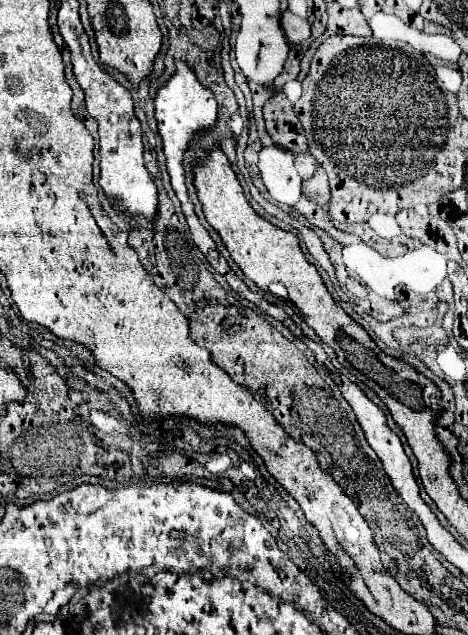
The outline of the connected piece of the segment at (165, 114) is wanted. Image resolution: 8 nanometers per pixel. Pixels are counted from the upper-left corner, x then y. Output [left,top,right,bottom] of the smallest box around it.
[155,61,333,371]

